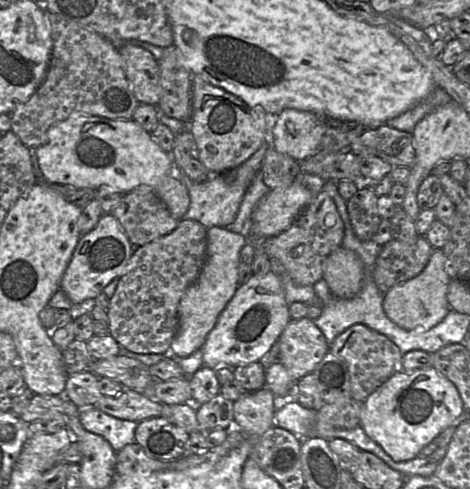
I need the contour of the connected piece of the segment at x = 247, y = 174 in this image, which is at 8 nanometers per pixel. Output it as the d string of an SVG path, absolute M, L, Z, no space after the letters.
M265 142L248 160L238 167L222 174L211 174L211 177L203 183L192 182L182 174L182 170L173 165L173 170L168 176L181 179L187 187L190 197L189 208L182 219L198 221L207 229L211 227L226 228L232 224L247 188L260 171L267 149L268 144Z

